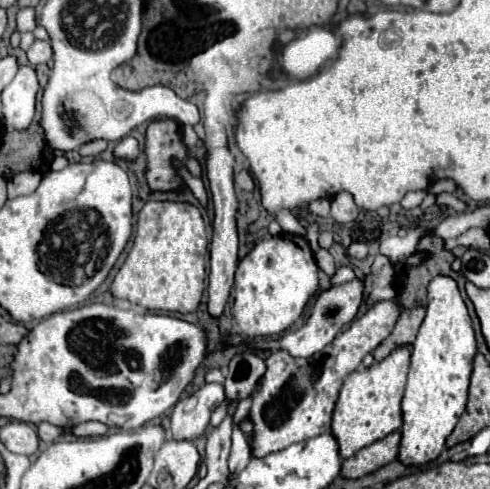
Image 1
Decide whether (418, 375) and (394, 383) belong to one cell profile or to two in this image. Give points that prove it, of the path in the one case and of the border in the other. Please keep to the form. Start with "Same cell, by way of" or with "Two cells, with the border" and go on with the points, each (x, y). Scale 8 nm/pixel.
Two cells, with the border (401, 430), (401, 402), (405, 393), (407, 374), (410, 366), (410, 349)

